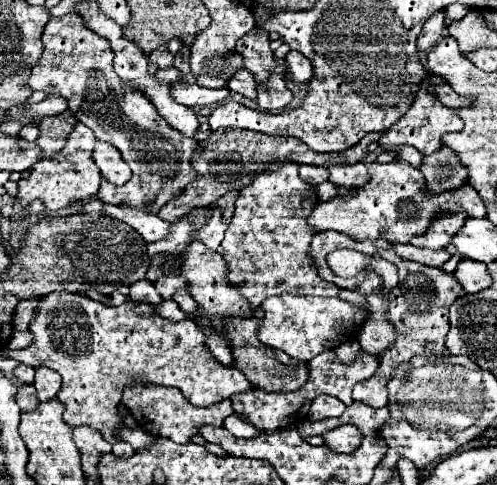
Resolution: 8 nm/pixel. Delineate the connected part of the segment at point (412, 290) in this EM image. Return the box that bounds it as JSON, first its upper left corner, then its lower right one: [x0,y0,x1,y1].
[310,231,462,407]

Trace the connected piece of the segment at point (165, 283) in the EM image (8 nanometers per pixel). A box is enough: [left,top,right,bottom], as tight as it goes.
[154,275,188,299]

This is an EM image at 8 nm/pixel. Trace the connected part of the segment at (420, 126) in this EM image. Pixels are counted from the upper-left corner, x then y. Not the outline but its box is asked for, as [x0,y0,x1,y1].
[384,81,462,155]

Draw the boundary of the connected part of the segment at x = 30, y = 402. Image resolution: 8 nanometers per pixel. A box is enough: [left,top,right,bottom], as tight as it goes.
[16,383,38,411]

